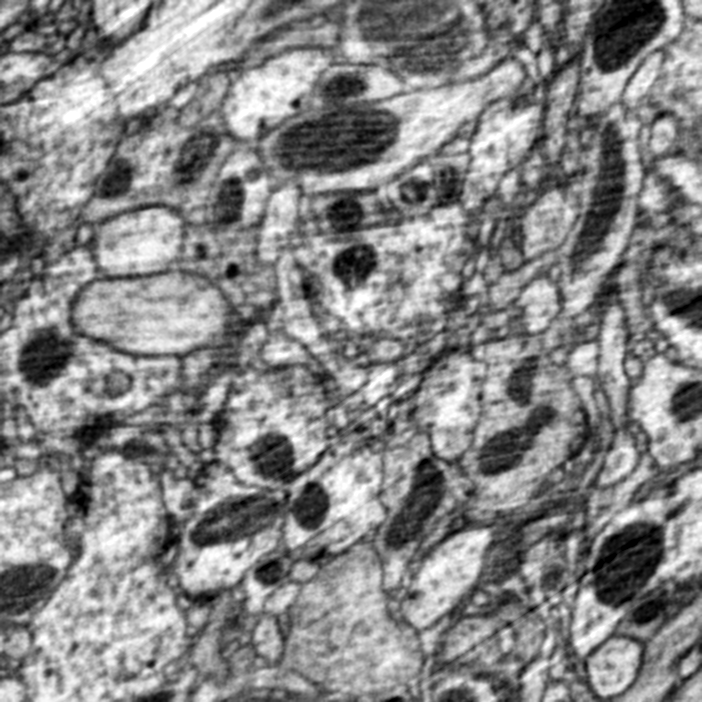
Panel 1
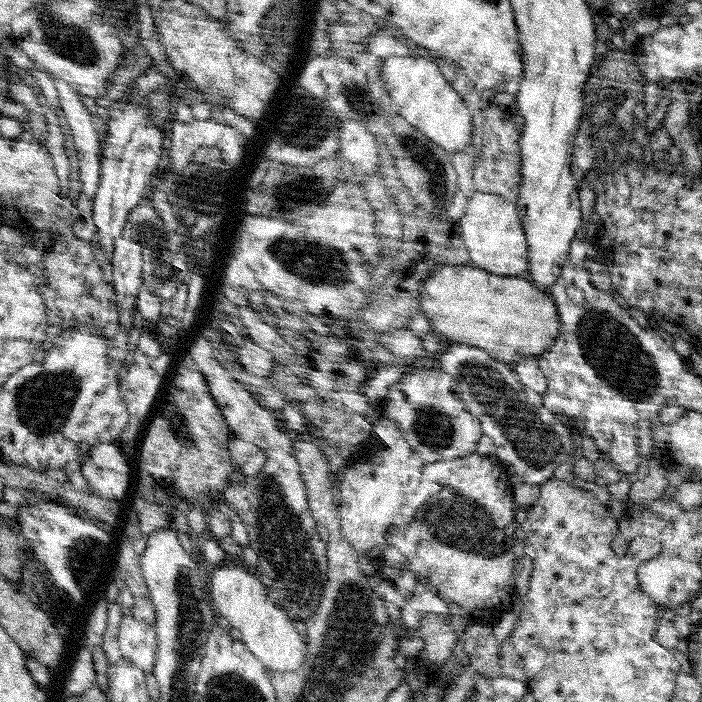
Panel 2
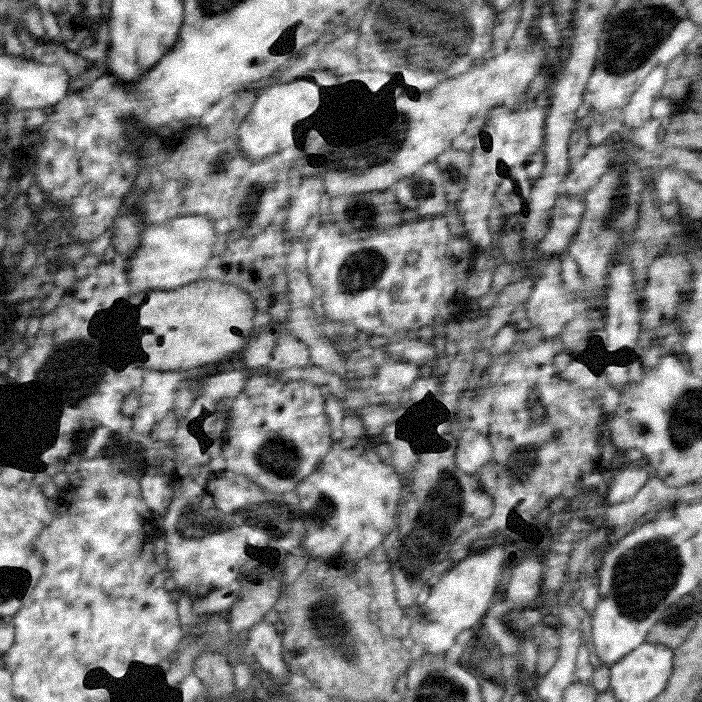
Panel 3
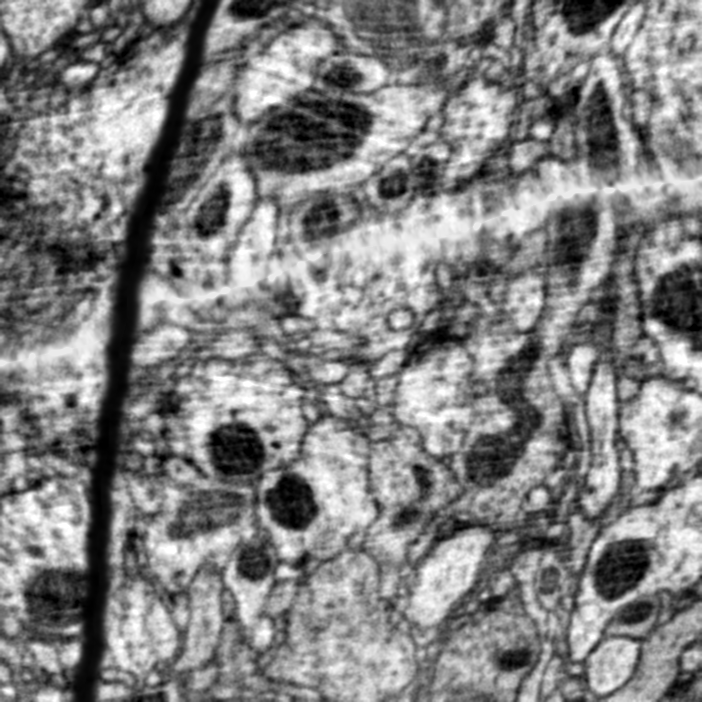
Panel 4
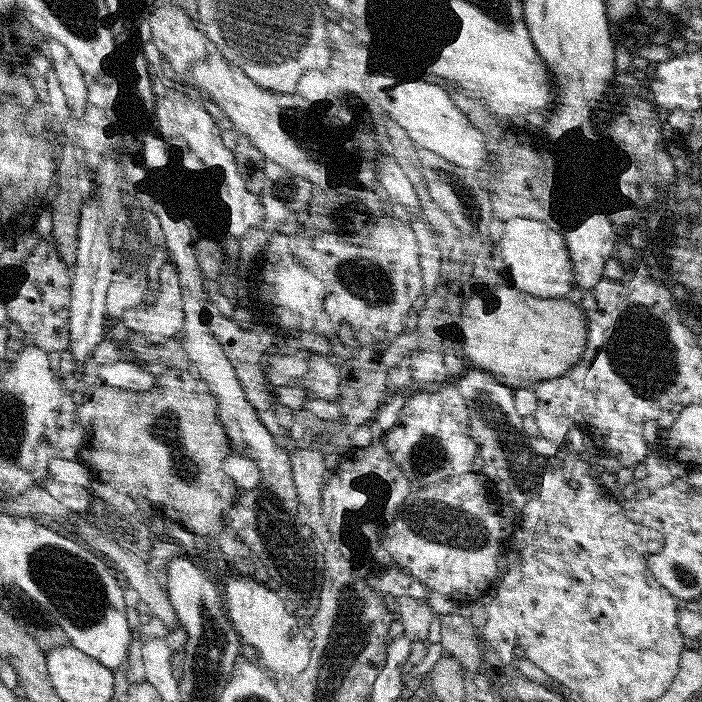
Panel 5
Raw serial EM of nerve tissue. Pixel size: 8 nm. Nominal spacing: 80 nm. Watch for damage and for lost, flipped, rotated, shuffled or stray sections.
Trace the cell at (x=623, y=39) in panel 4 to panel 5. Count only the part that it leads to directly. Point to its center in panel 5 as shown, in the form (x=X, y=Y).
(x=72, y=79)

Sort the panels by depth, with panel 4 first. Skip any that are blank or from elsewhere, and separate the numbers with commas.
4, 1, 3, 5, 2

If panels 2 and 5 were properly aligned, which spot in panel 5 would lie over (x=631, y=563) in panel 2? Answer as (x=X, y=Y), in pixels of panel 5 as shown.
(x=643, y=556)

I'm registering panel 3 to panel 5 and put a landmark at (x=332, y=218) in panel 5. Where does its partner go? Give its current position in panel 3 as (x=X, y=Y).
(x=381, y=214)

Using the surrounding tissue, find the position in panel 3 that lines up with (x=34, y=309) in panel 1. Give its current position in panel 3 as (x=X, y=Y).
(x=58, y=327)

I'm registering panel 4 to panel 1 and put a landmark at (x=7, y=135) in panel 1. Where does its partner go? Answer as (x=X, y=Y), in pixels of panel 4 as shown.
(x=57, y=146)

